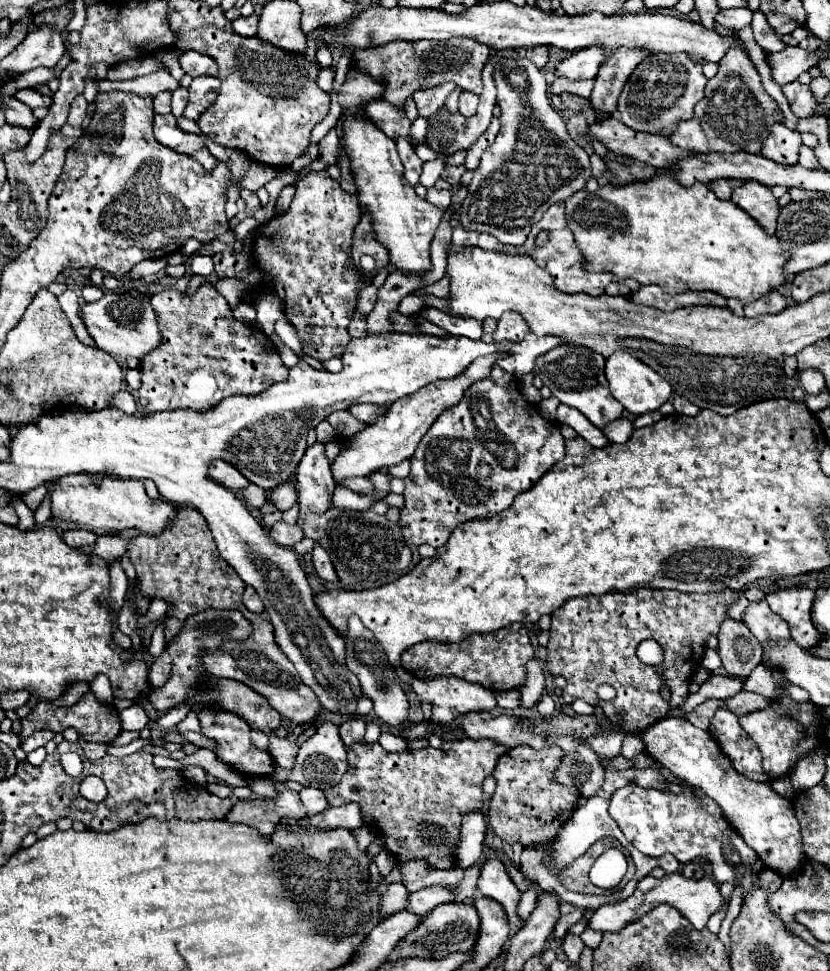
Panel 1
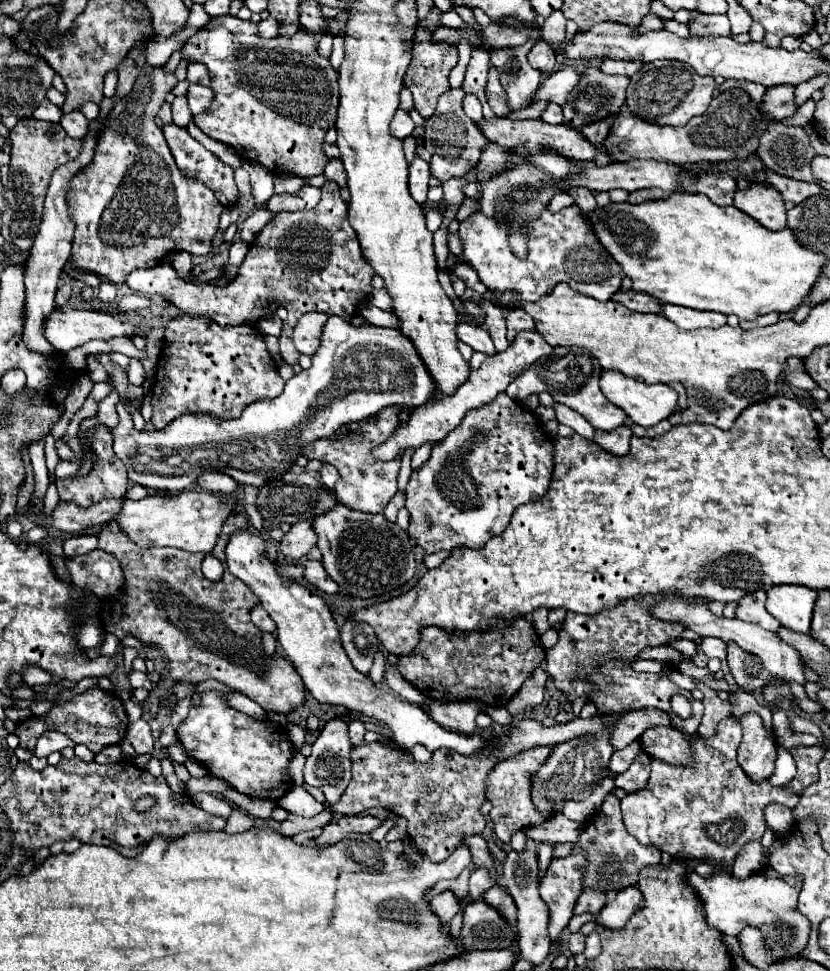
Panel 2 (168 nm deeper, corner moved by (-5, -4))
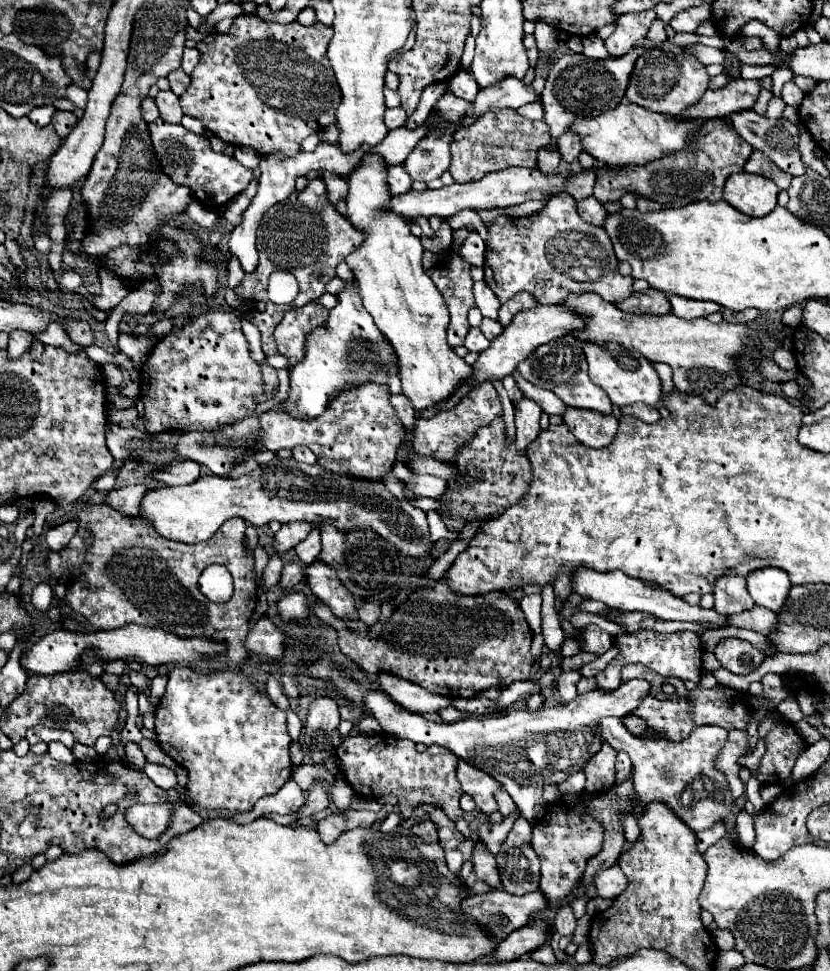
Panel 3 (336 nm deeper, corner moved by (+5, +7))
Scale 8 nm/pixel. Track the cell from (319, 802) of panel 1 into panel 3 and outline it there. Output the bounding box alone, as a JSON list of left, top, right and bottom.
[228,779,304,823]

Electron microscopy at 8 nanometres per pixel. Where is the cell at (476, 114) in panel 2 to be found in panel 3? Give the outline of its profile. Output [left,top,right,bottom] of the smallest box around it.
[448,69,478,101]

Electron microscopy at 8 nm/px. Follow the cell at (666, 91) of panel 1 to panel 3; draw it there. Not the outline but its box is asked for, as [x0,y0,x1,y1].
[626,49,710,115]

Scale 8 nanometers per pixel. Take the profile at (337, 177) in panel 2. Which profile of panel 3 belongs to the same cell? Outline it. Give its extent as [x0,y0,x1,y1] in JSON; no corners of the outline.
[322,173,348,207]

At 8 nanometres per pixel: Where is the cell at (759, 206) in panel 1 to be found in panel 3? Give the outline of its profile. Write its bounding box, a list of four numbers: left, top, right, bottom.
[724,171,778,217]

